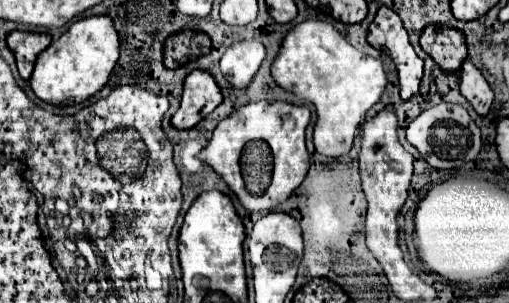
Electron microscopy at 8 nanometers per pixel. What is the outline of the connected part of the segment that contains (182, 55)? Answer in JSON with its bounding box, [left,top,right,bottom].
[164,29,212,69]

